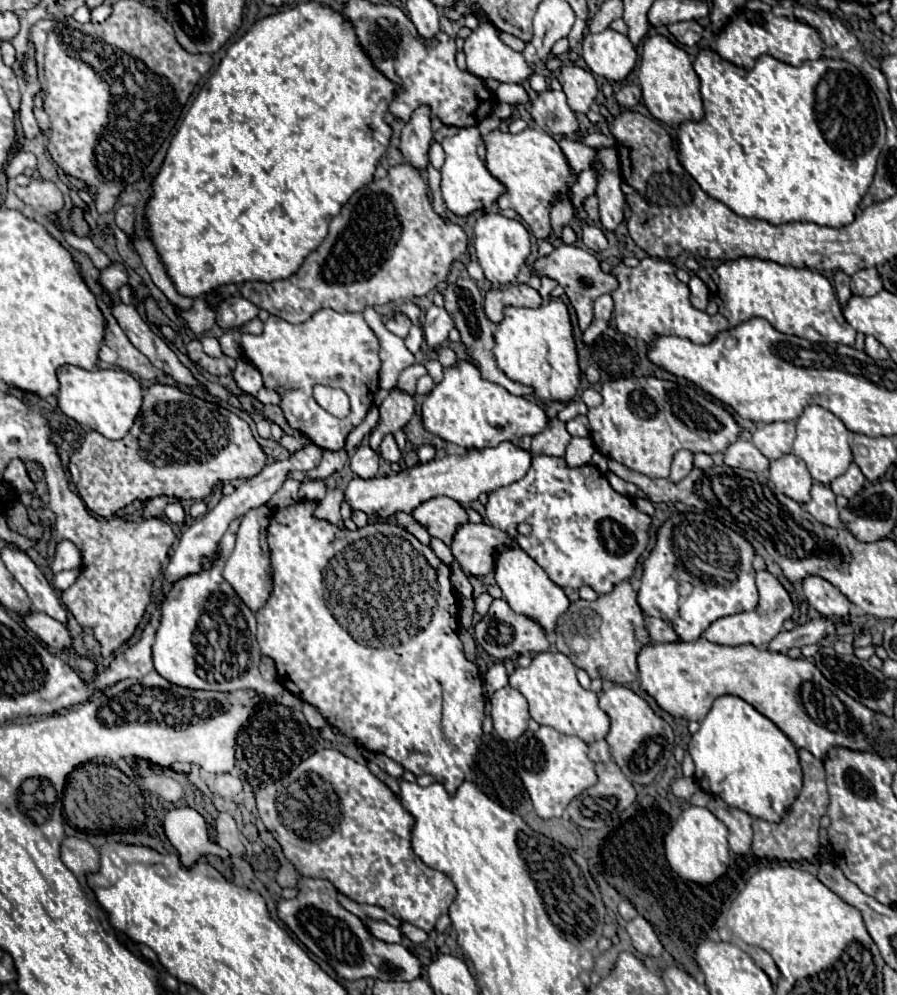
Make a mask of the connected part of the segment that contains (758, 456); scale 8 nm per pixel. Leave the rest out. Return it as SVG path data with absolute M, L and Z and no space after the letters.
M743 439L729 445L729 449L725 451L725 465L747 469L753 473L769 471L769 459L753 443L743 441Z

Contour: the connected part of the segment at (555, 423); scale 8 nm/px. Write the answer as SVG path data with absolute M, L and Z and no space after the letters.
M557 417L549 421L547 429L539 435L533 437L531 443L531 455L549 455L549 457L565 457L565 449L571 441L571 435L565 429L565 423L559 421Z

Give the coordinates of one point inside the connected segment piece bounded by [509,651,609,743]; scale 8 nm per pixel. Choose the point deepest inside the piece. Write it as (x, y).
(555, 698)

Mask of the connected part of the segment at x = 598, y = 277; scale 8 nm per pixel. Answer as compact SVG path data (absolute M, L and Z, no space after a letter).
M559 245L559 247L555 247L555 251L549 257L537 259L535 271L539 275L547 275L547 277L555 279L565 289L571 305L577 311L581 331L585 331L589 327L591 319L593 319L593 303L595 303L595 299L605 295L605 293L613 293L619 287L619 281L611 273L605 273L601 269L599 261L591 253L587 253L587 251L583 251L583 249L575 247L575 245Z

